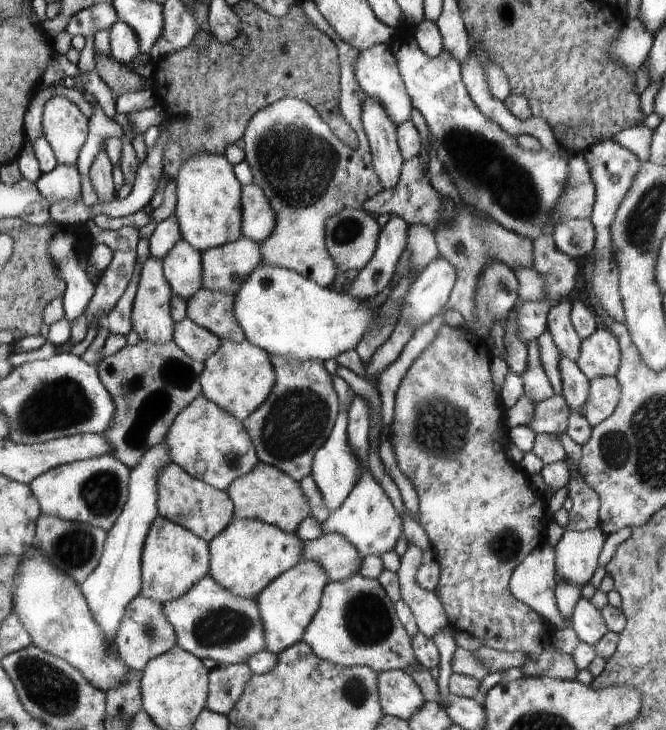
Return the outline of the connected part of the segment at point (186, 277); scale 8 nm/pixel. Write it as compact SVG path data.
M183 239L162 260L164 278L173 294L188 302L202 288L202 256Z

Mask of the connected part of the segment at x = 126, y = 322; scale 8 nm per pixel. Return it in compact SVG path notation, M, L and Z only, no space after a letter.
M136 260L132 280L130 280L126 292L122 294L118 303L114 306L114 310L112 310L112 312L105 318L109 333L116 334L116 336L126 337L127 344L130 346L134 346L140 341L138 334L132 330L131 313L132 302L137 294L137 286L141 277L142 267L140 262Z

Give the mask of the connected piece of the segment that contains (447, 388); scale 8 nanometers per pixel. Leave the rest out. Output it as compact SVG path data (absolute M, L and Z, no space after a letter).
M443 324L436 336L436 340L420 354L414 363L408 368L406 375L402 378L398 389L395 391L394 404L394 424L390 426L392 430L392 448L394 448L394 458L398 462L398 468L406 474L406 477L412 482L415 492L418 496L420 513L418 520L424 528L430 543L433 547L436 562L439 566L439 582L436 586L435 594L438 596L442 607L444 608L449 626L455 632L469 633L478 638L486 647L495 649L501 652L515 652L516 650L523 651L529 656L529 660L522 668L525 671L525 676L530 677L551 677L562 681L578 680L579 671L572 661L570 655L559 654L551 645L551 634L554 628L548 624L540 614L525 606L512 596L509 590L509 581L518 566L521 557L530 555L537 547L546 542L548 530L548 504L543 495L532 491L530 476L522 470L520 464L511 462L503 452L503 447L500 447L495 436L503 431L506 427L504 412L506 404L497 401L494 396L493 382L491 378L490 364L491 351L487 345L487 341L478 337L472 330L467 327L465 329L450 328Z

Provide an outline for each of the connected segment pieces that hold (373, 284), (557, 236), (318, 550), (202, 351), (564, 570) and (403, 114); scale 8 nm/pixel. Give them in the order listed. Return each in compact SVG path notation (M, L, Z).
M392 215L382 229L374 257L360 271L354 284L350 282L346 286L344 293L350 294L352 298L360 298L360 300L366 300L366 298L370 300L378 296L390 284L396 271L397 261L407 248L407 242L406 222L400 216Z
M589 218L564 220L555 228L552 236L556 246L576 260L590 255L595 247L595 226Z
M324 534L318 539L304 541L303 560L312 560L326 570L328 583L342 582L358 574L368 559L360 556L358 548L342 534Z
M184 318L174 326L173 342L193 360L206 362L222 344L222 340L210 330L198 326L190 318Z
M599 527L586 531L566 530L555 547L558 581L584 588L598 567L607 535Z
M374 45L361 50L355 60L355 79L365 94L381 102L388 113L388 117L393 120L396 126L403 124L407 119L411 119L412 101L404 88L396 59L393 57L389 45Z

